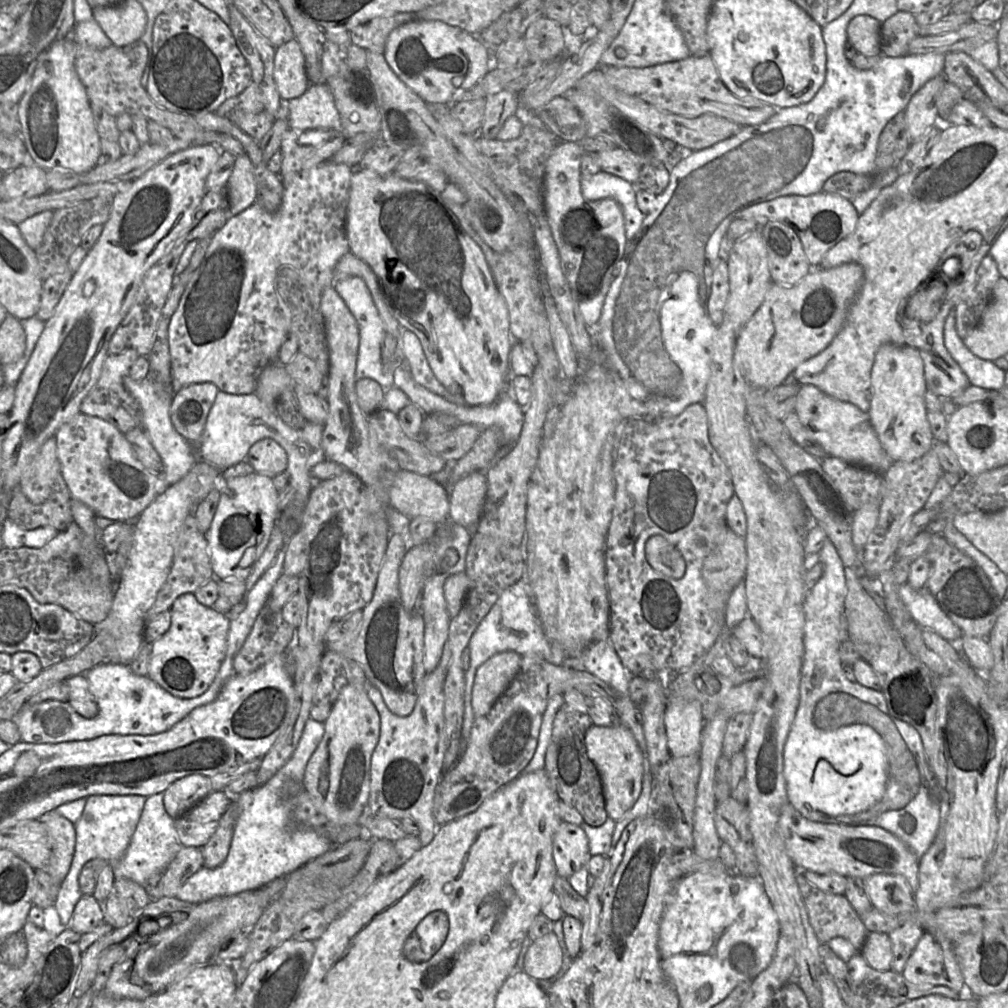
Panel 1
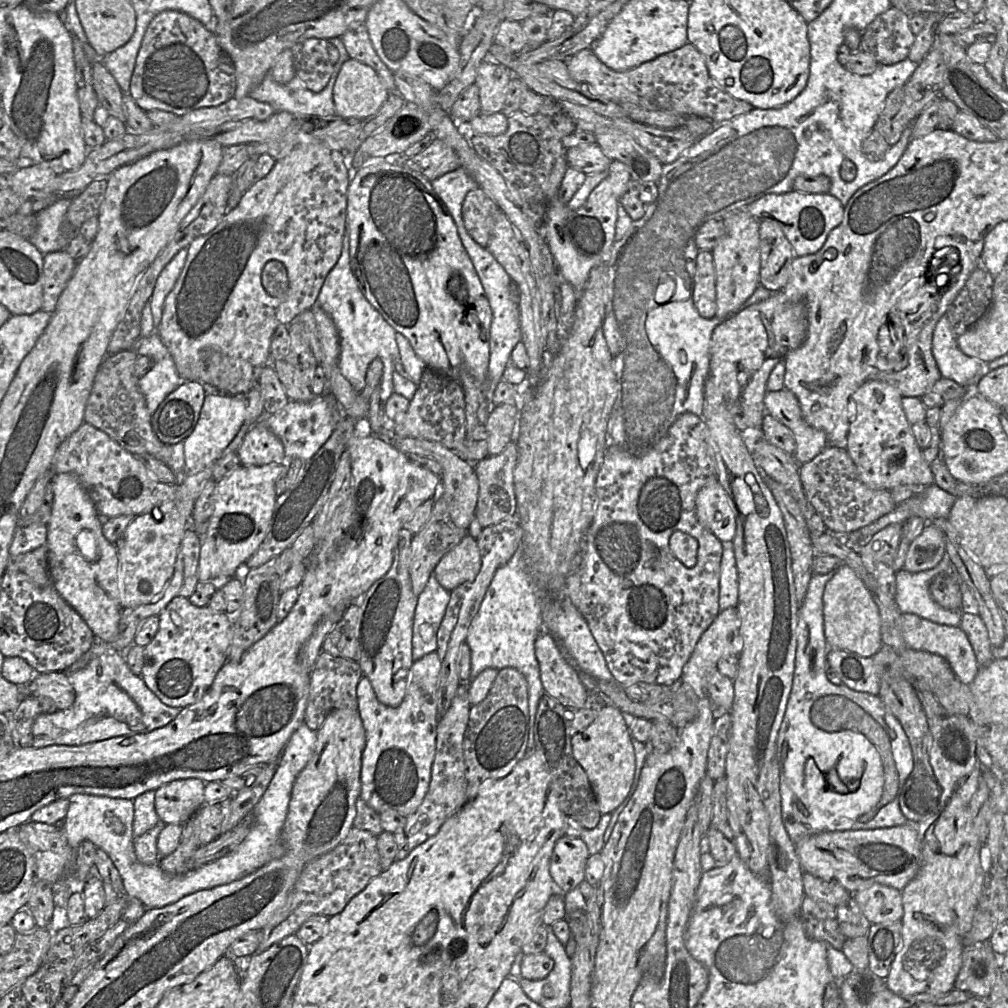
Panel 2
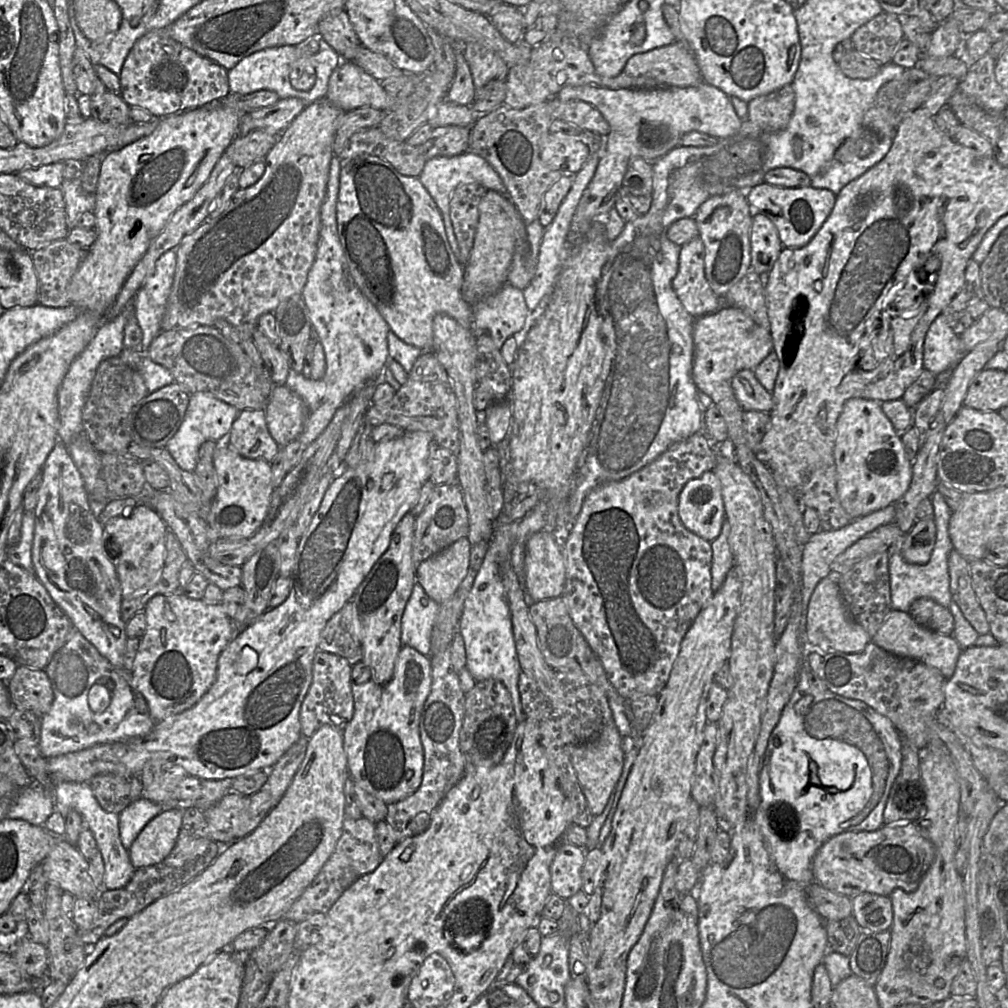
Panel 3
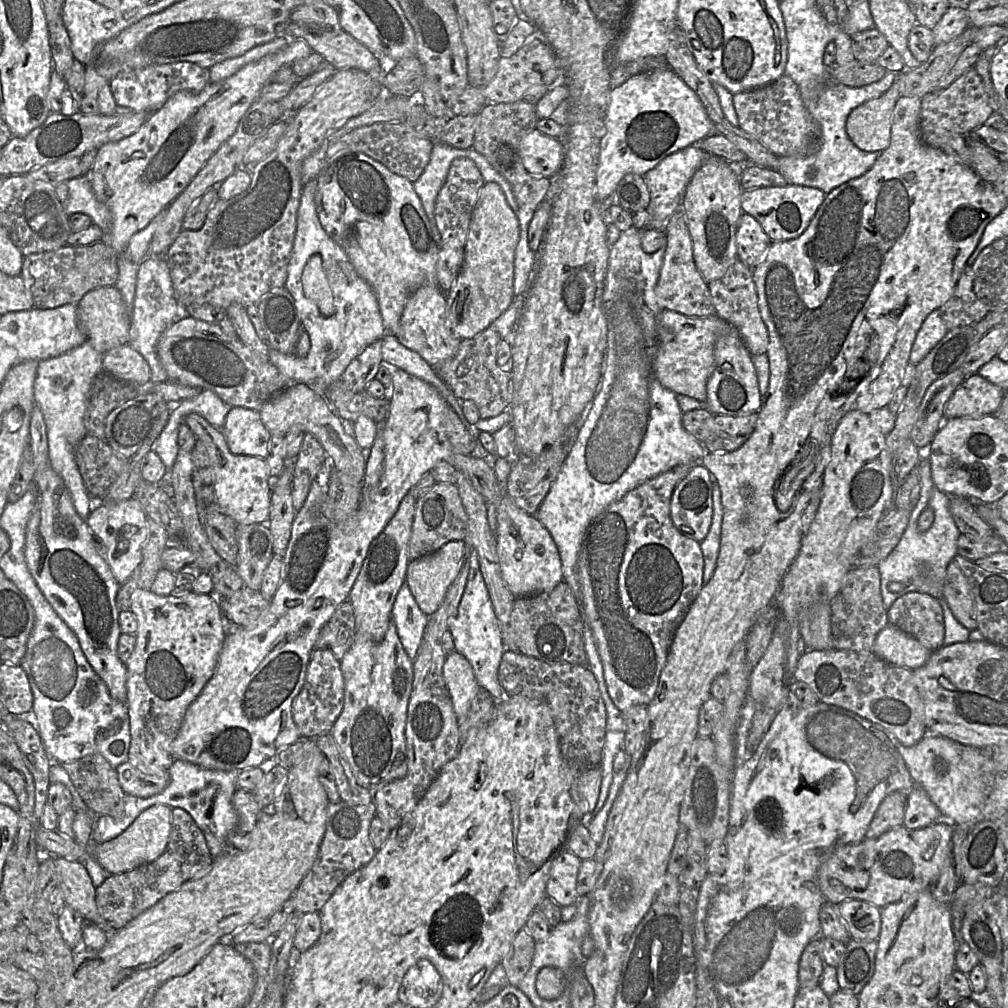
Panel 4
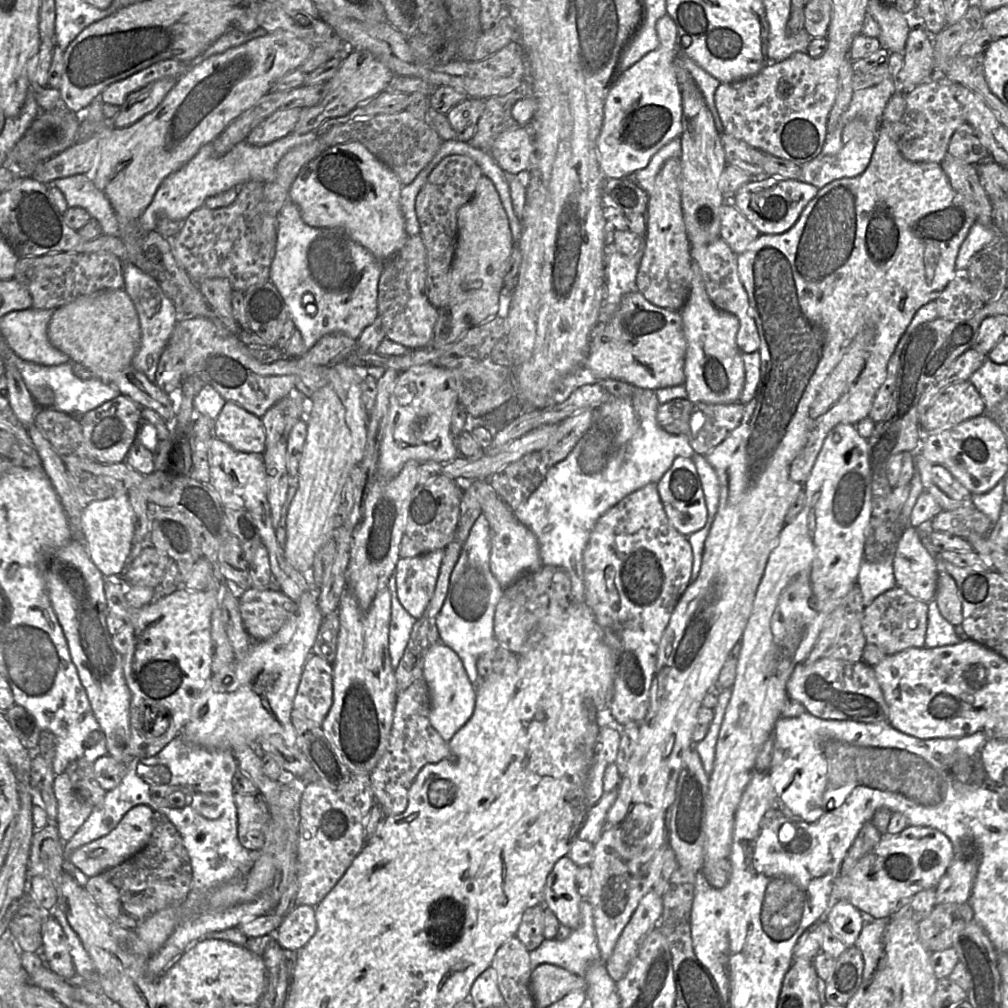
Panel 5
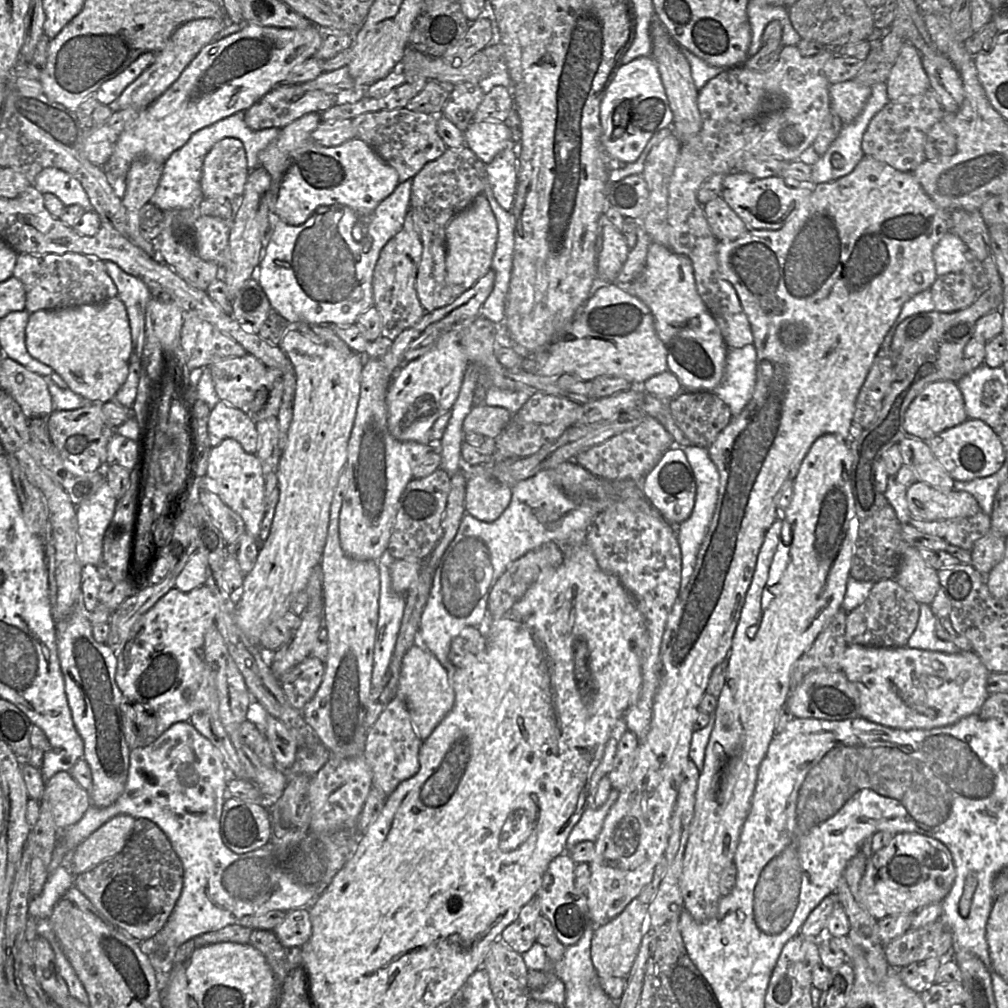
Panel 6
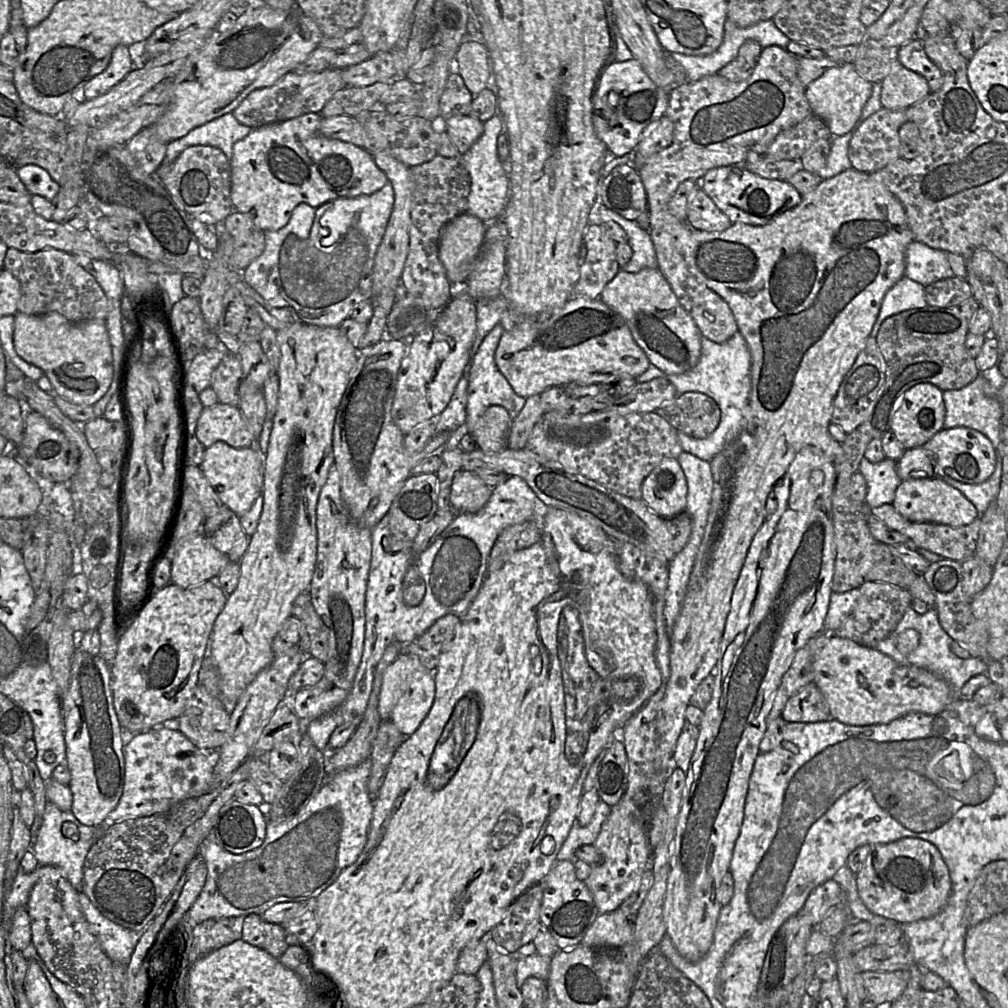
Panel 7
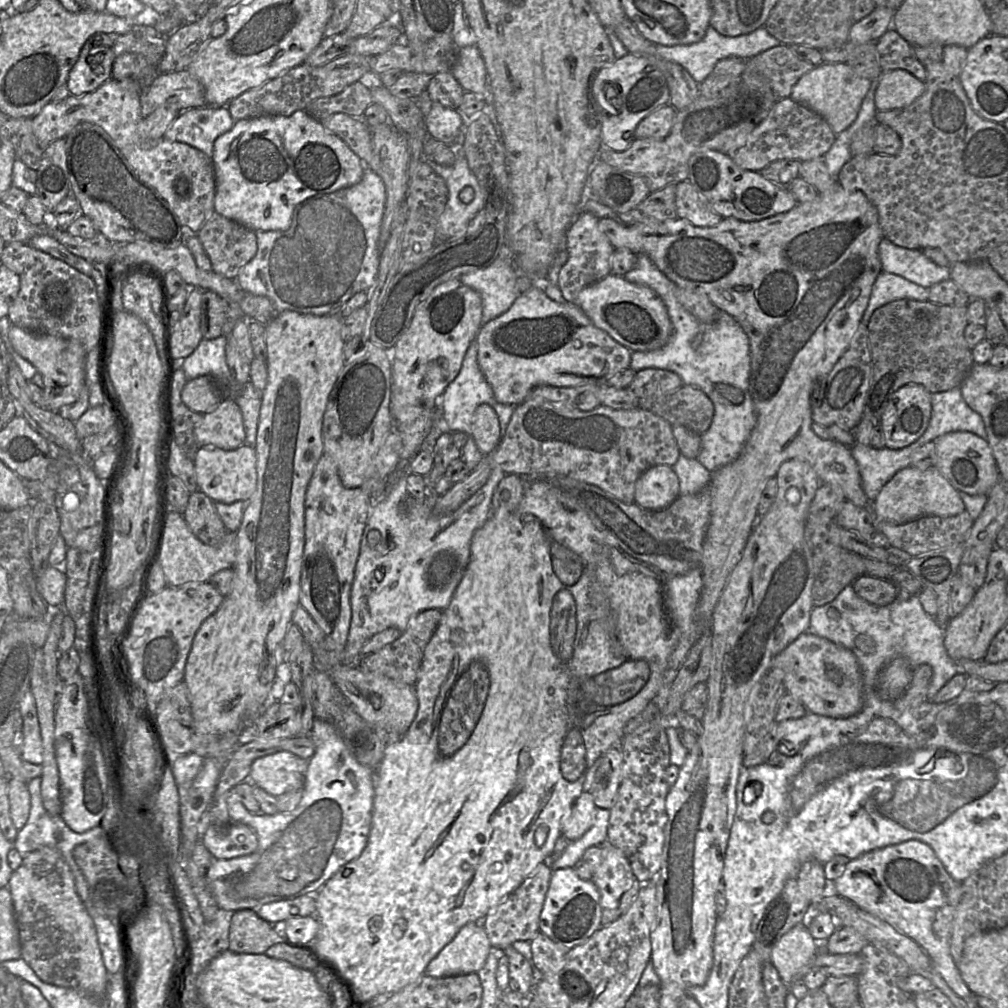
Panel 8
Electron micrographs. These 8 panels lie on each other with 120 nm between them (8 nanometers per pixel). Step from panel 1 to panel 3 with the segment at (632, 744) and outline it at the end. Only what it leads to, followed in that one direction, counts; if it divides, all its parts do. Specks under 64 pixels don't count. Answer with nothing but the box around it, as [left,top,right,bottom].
[566,719,624,816]

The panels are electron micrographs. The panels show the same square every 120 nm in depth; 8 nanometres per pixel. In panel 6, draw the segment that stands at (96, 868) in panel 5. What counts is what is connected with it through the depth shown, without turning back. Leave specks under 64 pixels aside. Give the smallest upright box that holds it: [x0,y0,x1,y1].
[74,815,135,875]

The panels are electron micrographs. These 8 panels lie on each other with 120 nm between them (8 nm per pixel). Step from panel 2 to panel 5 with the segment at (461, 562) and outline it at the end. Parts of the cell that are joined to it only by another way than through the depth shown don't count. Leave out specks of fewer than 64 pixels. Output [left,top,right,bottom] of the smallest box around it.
[394,549,444,620]

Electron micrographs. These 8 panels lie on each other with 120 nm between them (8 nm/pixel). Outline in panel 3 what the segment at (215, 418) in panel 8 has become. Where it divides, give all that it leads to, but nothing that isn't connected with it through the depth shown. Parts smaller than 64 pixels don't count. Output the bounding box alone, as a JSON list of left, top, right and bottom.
[228,409,280,463]

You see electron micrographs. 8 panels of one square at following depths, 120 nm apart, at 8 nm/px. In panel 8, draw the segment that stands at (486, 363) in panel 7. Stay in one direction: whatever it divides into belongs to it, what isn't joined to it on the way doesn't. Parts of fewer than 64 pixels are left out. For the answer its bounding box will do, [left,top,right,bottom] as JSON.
[439,340,515,437]

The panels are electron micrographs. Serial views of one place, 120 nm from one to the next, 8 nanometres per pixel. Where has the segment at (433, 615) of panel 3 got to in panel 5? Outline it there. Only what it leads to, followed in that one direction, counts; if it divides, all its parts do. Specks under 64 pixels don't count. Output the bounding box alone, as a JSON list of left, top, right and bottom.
[387,575,417,668]

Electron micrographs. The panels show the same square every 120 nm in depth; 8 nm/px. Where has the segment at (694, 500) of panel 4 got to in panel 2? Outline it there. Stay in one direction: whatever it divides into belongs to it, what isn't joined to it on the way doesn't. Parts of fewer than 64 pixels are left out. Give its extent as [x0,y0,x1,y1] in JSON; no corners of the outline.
[696,482,737,542]

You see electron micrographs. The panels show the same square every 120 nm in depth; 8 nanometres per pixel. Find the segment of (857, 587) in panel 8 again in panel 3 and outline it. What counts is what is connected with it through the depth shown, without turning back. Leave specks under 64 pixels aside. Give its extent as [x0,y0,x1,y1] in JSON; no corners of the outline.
[908,597,954,635]

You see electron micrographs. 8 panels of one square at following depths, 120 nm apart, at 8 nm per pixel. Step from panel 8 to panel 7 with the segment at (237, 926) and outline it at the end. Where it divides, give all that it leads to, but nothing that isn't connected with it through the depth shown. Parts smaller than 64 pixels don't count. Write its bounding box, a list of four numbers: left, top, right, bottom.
[241,913,289,959]

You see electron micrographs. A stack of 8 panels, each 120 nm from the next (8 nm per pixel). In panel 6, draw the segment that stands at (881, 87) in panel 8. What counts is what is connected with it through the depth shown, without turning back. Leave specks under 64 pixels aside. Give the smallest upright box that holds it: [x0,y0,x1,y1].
[886,41,930,101]

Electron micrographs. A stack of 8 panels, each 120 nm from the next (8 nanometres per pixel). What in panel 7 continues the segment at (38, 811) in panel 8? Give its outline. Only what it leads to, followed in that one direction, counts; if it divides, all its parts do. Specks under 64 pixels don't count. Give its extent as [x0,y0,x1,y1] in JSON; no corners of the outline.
[28,800,108,892]

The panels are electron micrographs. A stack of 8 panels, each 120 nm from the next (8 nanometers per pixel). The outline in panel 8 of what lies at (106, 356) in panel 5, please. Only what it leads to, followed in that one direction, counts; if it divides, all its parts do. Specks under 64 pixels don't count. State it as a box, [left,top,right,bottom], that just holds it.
[9,325,85,411]

